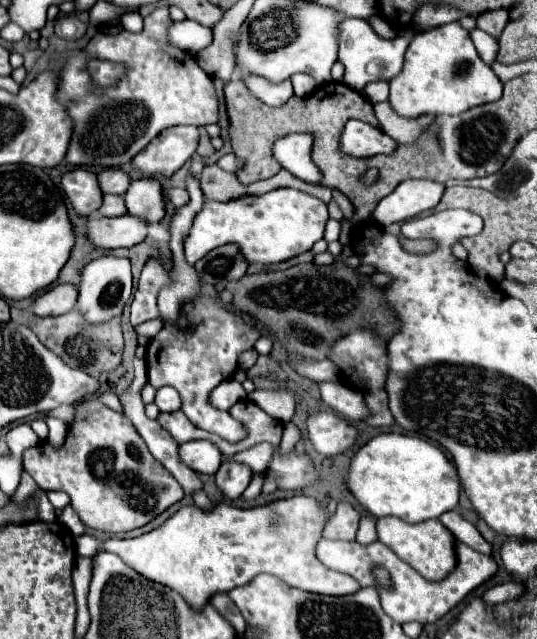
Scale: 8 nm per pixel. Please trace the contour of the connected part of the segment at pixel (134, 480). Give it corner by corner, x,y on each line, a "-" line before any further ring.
88,398
76,404
74,418
70,422
66,440
60,448
54,448
46,440
38,446
28,448
24,452
24,470
36,480
42,490
62,490
70,496
72,508
78,512
80,520
100,532
128,532
140,526
146,526
158,514
162,514
168,506
182,500
184,490
176,482
176,478
150,454
146,442
136,432
134,424
122,414
114,412
96,398

